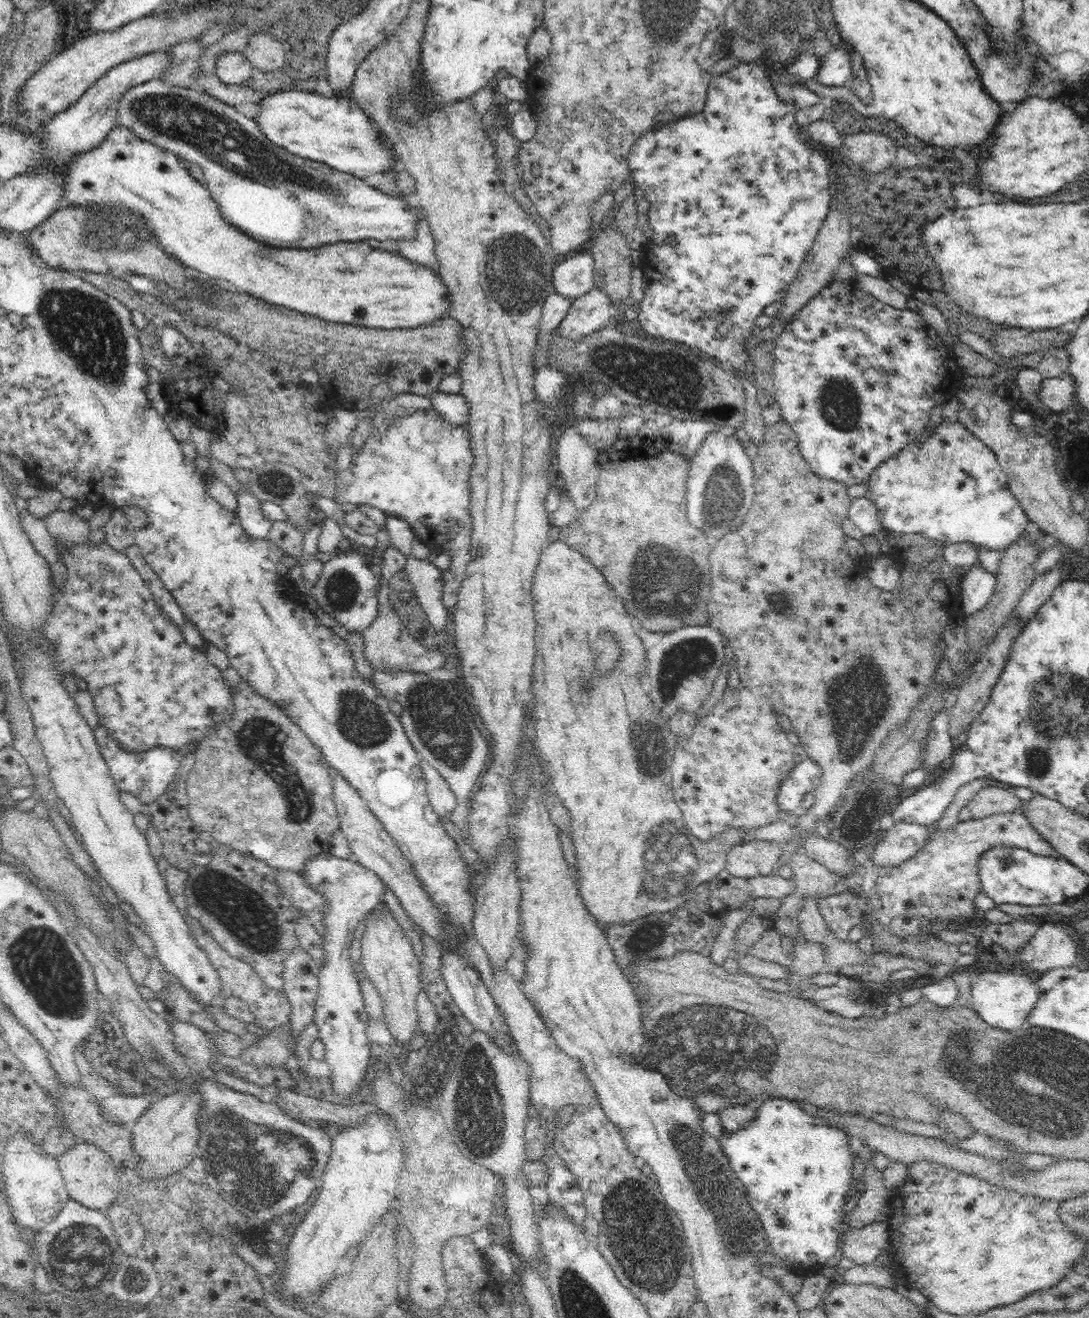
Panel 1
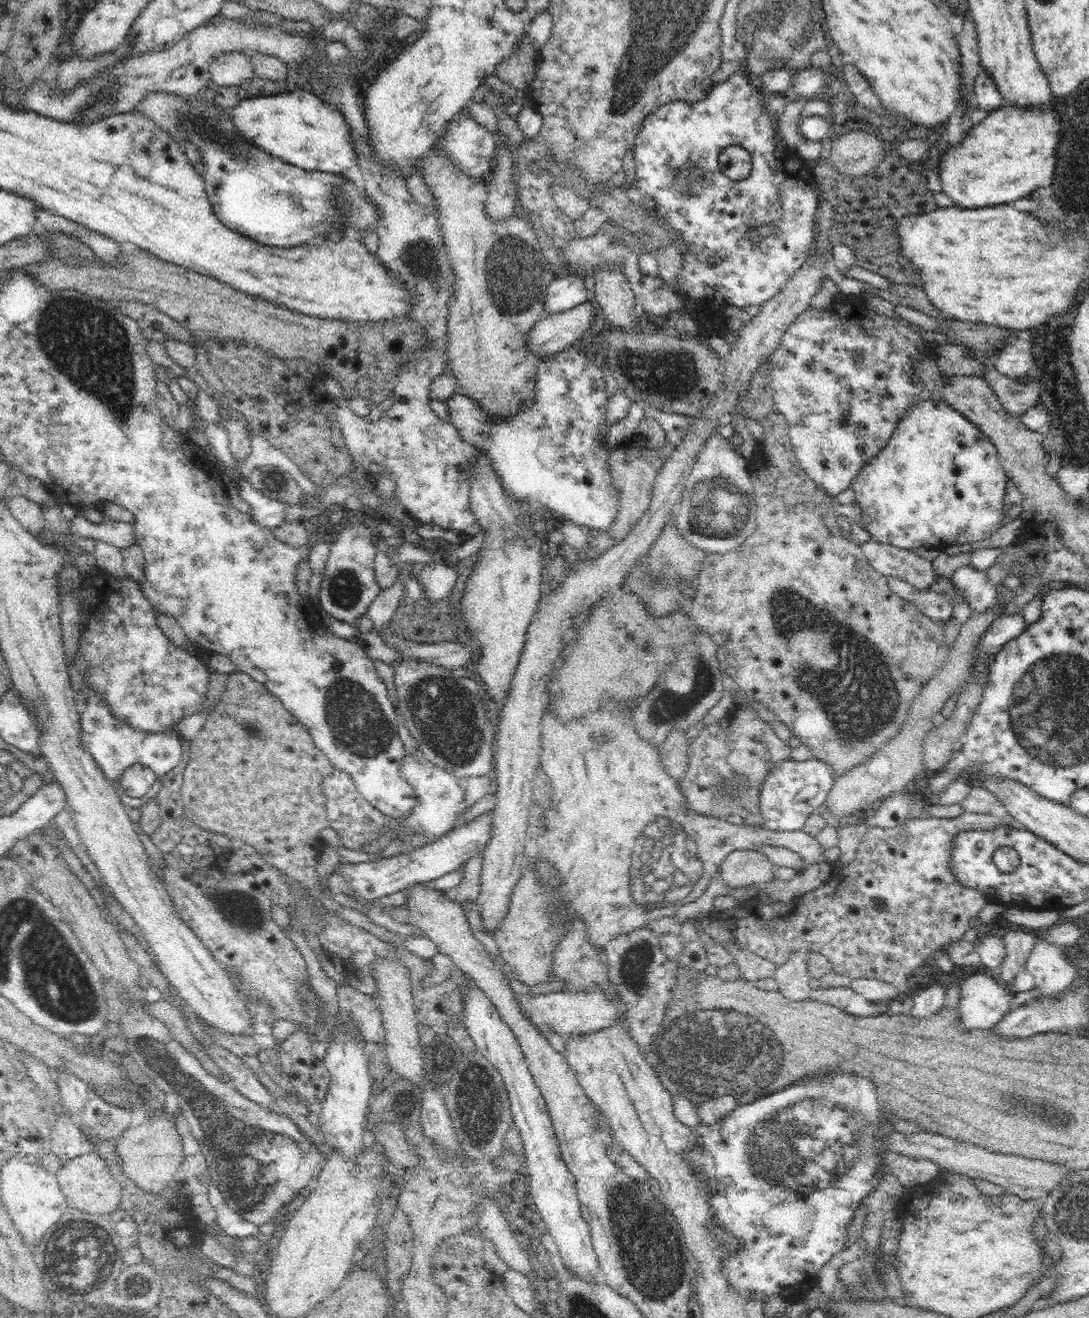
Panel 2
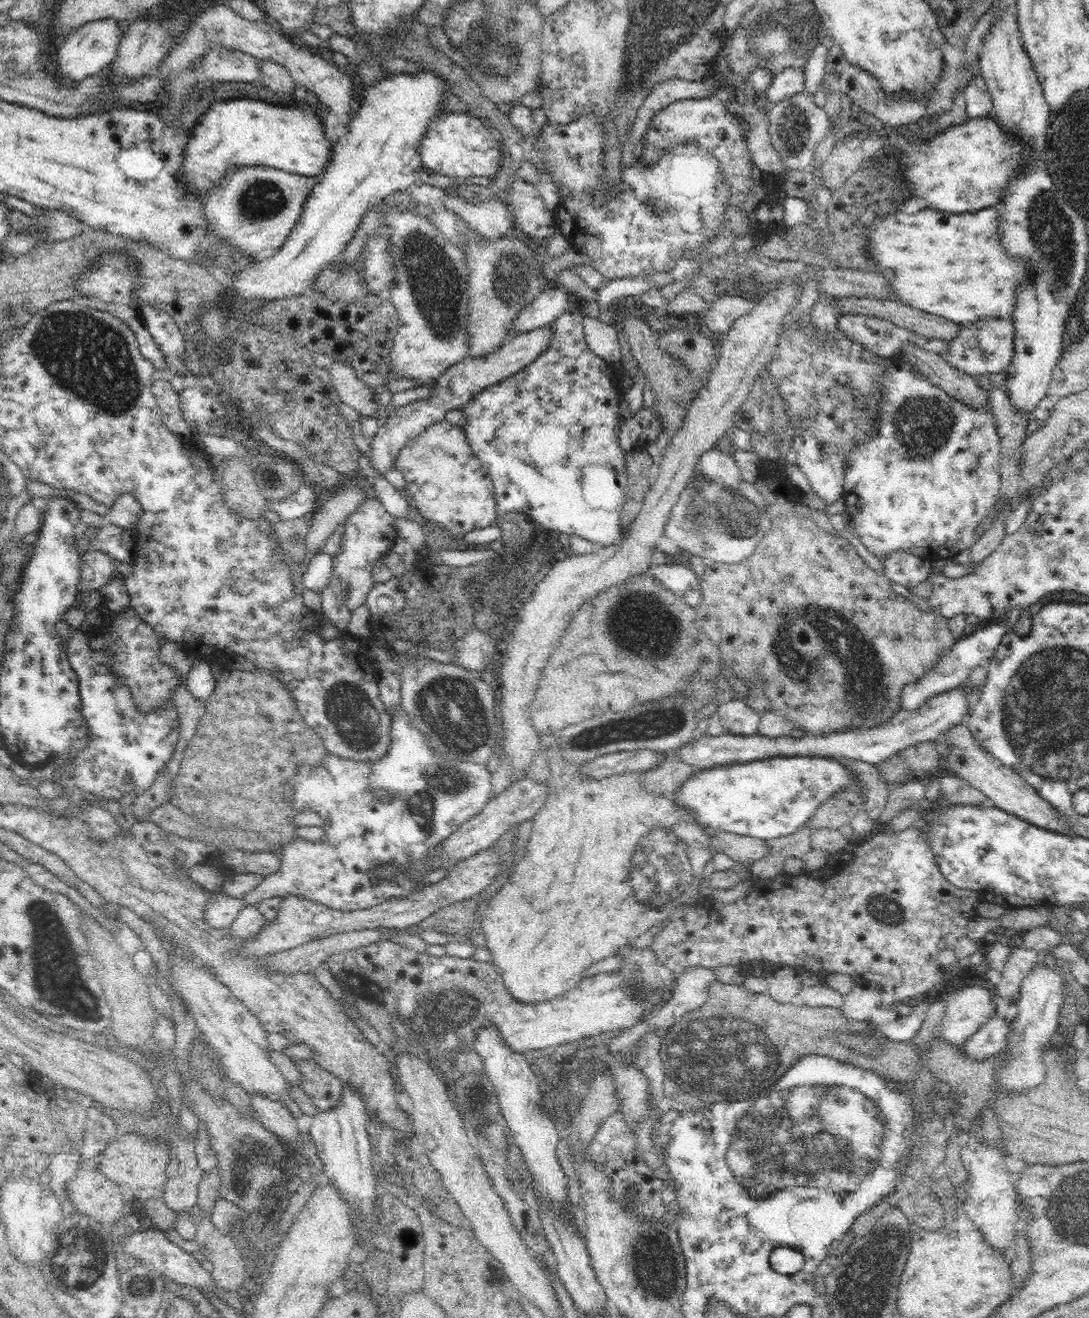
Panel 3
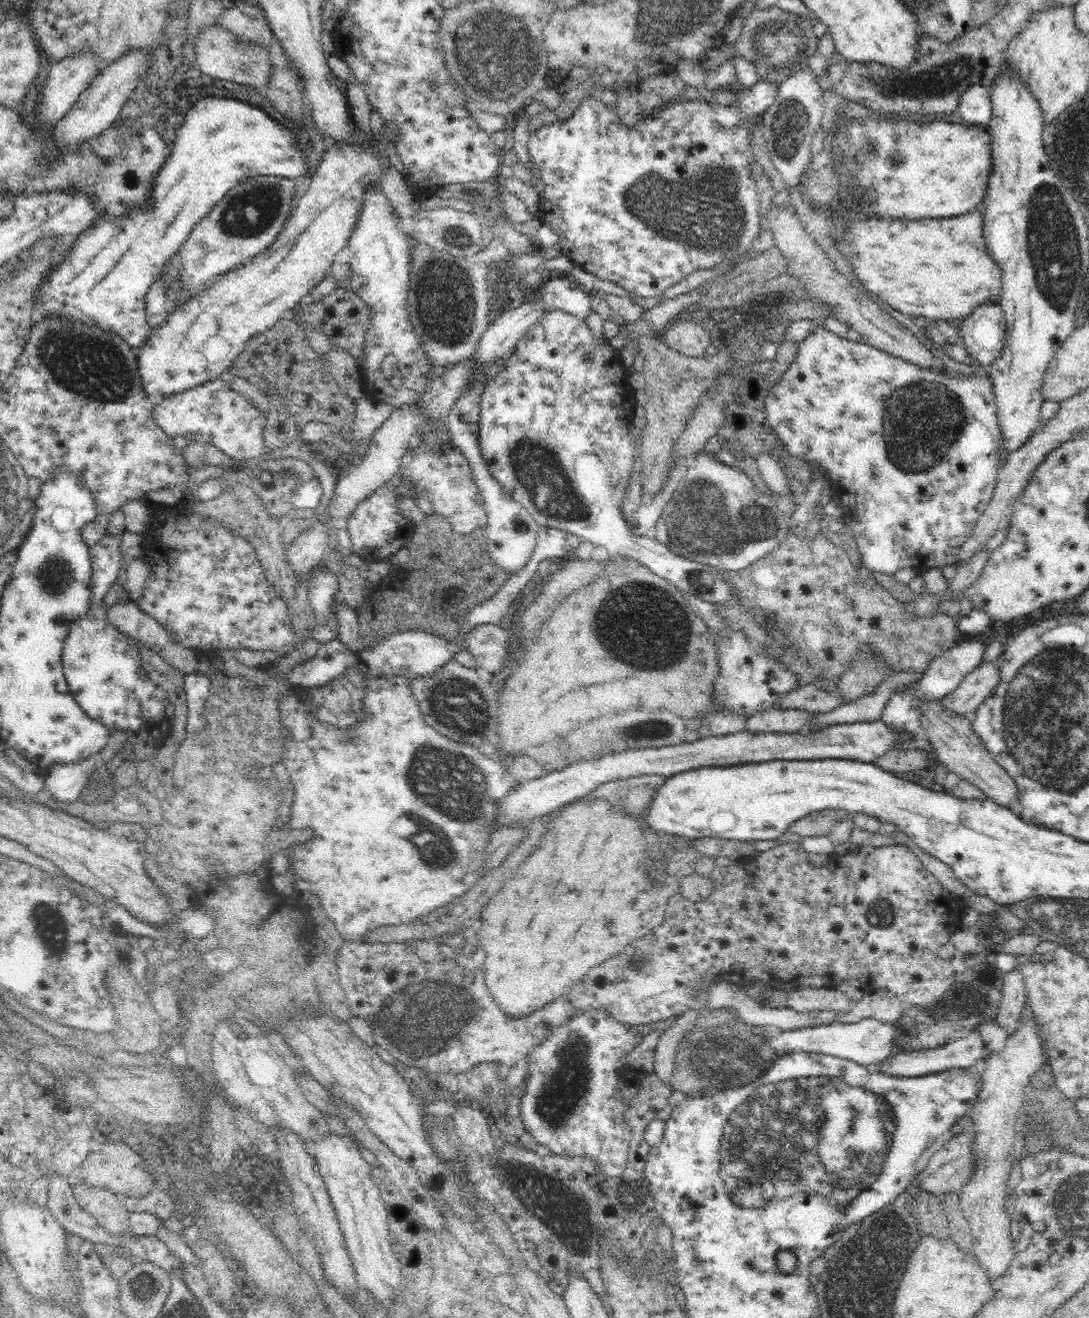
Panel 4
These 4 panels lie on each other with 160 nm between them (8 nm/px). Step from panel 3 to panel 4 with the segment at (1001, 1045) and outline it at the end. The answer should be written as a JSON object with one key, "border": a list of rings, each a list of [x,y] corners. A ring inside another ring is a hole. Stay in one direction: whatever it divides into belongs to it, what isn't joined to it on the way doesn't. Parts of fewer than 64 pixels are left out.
{"border":[[[971,1027],[970,1034],[966,1034],[964,1038],[954,1041],[948,1041],[944,1046],[934,1049],[916,1049],[916,1050],[895,1050],[888,1055],[882,1062],[882,1070],[894,1076],[924,1076],[928,1072],[938,1072],[938,1070],[954,1070],[967,1069],[978,1064],[985,1055],[988,1046],[984,1043],[982,1035],[978,1030]],[[900,1052],[900,1054],[896,1054]]]}

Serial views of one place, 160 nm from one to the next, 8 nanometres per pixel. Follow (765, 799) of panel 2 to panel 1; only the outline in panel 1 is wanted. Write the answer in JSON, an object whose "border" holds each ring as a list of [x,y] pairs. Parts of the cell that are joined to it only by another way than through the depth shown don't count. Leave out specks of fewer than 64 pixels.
{"border":[[[804,755],[801,762],[795,763],[792,772],[783,780],[777,794],[778,807],[792,815],[788,818],[791,823],[801,813],[804,794],[814,793],[822,782],[822,775],[819,764]]]}

